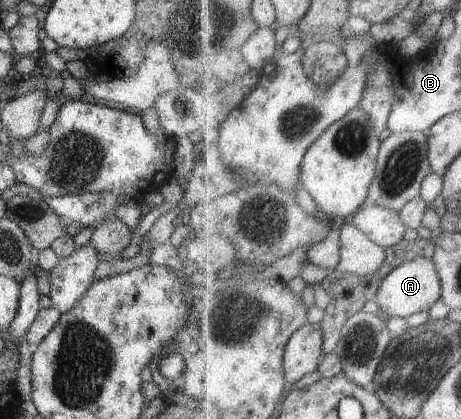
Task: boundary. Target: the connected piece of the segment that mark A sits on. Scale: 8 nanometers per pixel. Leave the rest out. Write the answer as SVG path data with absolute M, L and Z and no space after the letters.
M419 257L395 269L385 279L379 297L375 300L381 307L381 314L387 318L398 316L409 318L431 310L443 298L444 286L439 267L431 257Z

